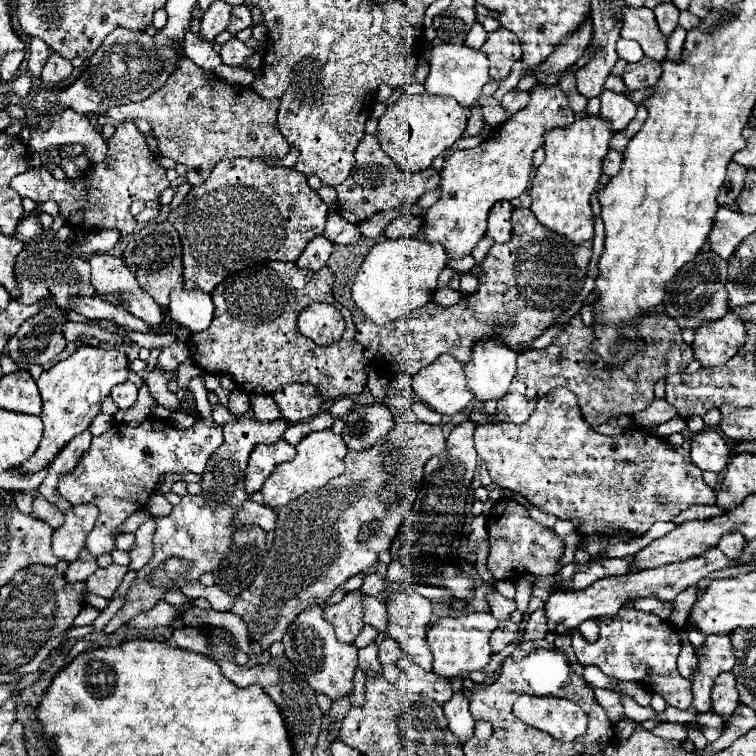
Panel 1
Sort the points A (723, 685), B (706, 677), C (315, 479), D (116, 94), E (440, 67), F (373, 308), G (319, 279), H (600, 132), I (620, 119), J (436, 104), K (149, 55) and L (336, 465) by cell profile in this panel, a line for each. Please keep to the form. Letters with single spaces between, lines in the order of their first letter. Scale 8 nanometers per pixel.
A
B
C L
D K
E
F
G
H
I
J

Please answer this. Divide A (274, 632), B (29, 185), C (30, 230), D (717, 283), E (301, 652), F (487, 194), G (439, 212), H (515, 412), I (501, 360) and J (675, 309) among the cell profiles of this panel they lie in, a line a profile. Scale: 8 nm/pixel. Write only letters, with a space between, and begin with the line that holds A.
A
B
C
D J
E
F G
H
I

